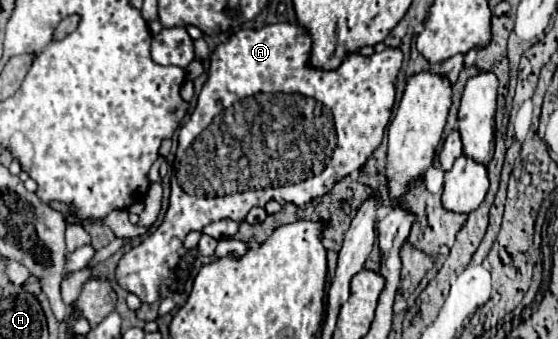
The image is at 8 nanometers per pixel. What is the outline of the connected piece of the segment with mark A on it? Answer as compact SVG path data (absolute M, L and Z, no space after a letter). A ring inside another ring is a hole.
M284 22L284 24L270 24L260 30L240 30L234 36L230 36L228 42L220 44L214 50L210 60L208 80L198 96L198 104L190 120L180 128L178 134L178 152L174 160L170 206L164 214L164 220L138 246L124 252L124 256L116 264L116 282L126 292L136 294L142 302L148 304L158 302L160 282L166 276L170 276L170 272L178 266L180 262L178 250L182 248L188 232L202 230L204 226L222 218L244 220L250 208L266 206L266 202L270 202L272 198L282 204L290 202L296 206L320 198L326 192L330 192L338 180L362 168L364 162L372 156L372 152L380 146L384 128L390 122L396 100L394 82L402 66L402 52L398 48L386 48L382 50L382 54L372 54L370 58L364 58L362 54L354 52L346 56L346 60L338 70L326 72L308 66L310 44L312 44L310 36L306 34L304 28Z

